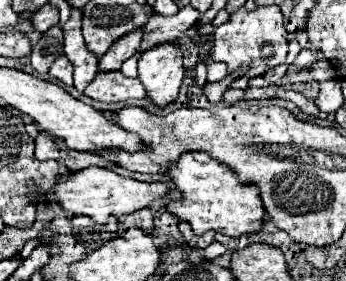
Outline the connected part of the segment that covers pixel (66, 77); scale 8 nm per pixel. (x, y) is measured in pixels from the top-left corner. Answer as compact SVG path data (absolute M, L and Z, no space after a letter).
M59 56L51 68L49 68L49 74L53 78L57 78L59 82L67 84L67 86L73 86L73 64L67 60L67 56Z

